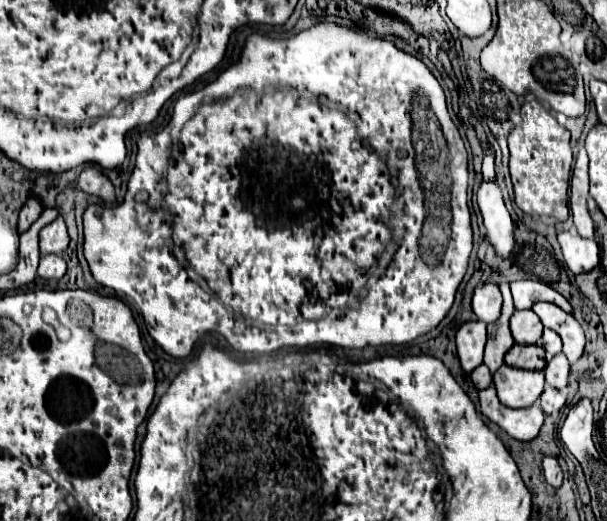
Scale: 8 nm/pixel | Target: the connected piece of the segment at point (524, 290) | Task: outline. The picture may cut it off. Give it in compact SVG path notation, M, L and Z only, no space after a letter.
M512 281L510 289L512 289L516 309L532 309L534 303L548 301L548 303L554 303L560 309L564 309L566 313L572 315L570 303L558 291L548 287L546 283L540 283L540 281Z

